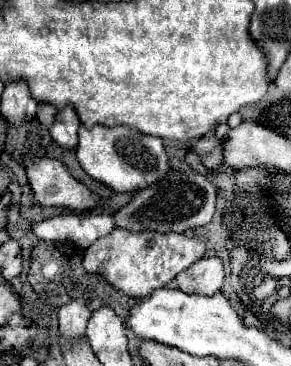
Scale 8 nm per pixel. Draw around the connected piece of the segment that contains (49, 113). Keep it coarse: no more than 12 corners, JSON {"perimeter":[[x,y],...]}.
{"perimeter":[[38,105],[38,121],[44,127],[54,123],[58,109],[52,105]]}

